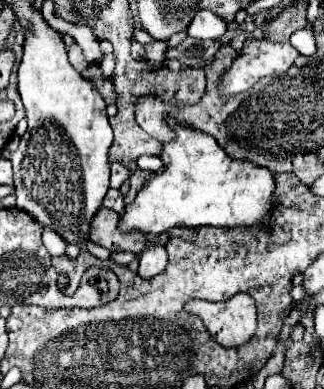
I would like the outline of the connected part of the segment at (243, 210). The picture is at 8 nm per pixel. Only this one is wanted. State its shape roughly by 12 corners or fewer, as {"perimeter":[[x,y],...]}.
{"perimeter":[[165,118],[157,170],[119,230],[269,224],[267,168]]}

